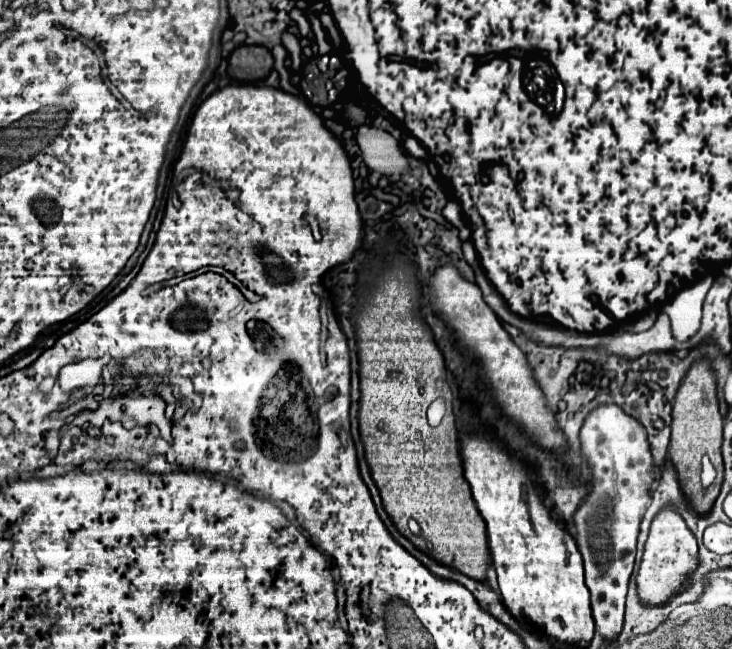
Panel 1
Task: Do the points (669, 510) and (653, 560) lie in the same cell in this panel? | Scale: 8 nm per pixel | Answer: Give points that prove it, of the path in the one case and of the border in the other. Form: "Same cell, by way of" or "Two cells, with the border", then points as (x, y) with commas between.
Same cell, by way of (650, 558)

